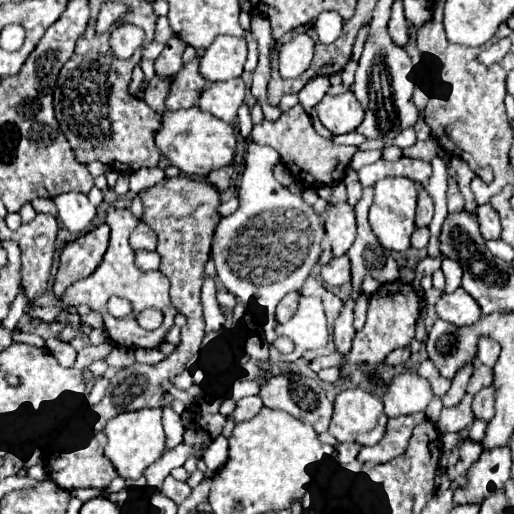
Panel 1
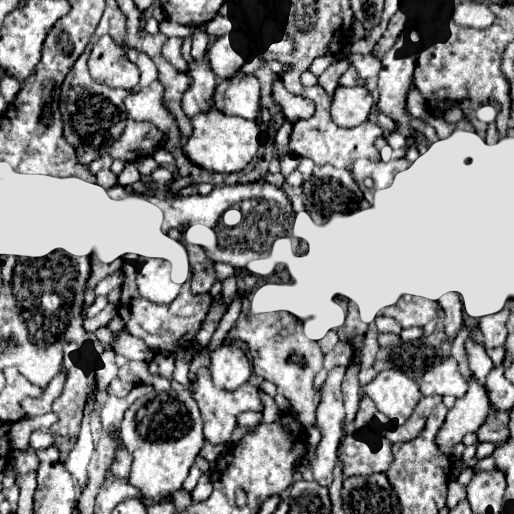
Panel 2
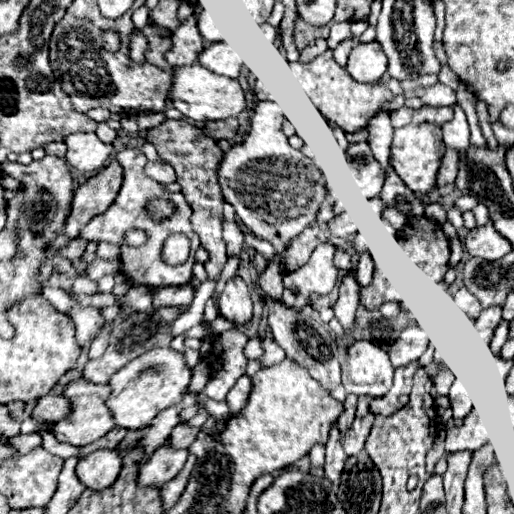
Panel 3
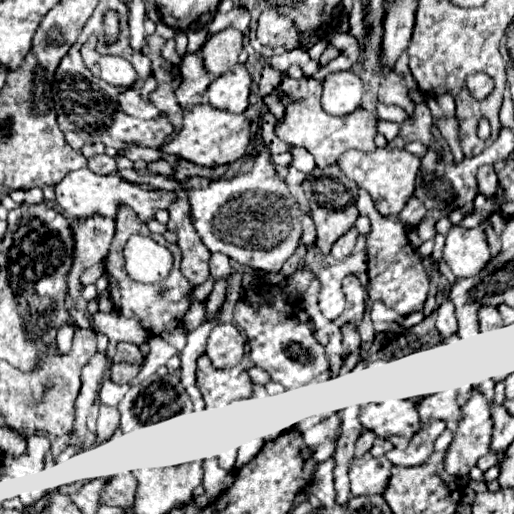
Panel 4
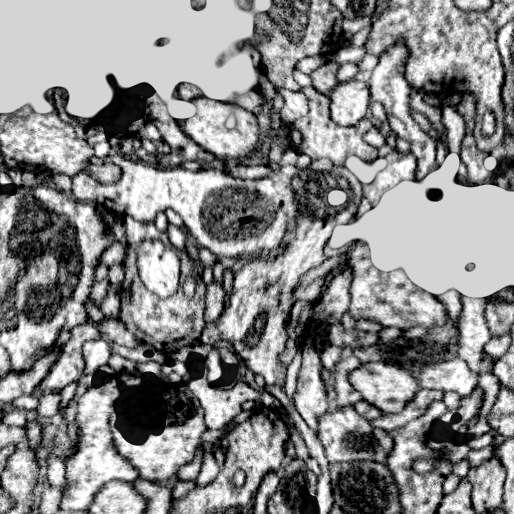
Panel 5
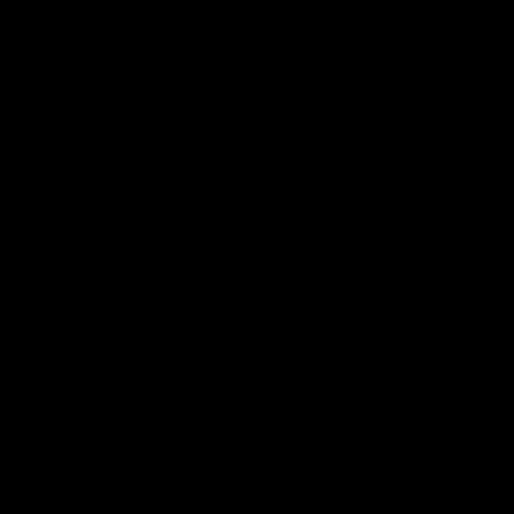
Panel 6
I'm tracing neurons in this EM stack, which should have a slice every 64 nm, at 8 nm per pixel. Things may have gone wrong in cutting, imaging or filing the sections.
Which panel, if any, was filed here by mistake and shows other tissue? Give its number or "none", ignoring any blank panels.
none

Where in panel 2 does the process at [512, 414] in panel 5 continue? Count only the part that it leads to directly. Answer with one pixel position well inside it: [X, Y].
[496, 429]

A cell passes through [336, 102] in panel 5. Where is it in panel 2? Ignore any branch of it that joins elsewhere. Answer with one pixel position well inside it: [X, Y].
[351, 106]

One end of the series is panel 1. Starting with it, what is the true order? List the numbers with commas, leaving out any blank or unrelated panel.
1, 3, 4, 2, 5

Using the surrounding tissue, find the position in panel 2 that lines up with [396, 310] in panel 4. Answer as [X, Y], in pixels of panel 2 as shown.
[401, 319]

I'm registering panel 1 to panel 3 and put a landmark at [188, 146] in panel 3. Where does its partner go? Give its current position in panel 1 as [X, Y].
[177, 210]

